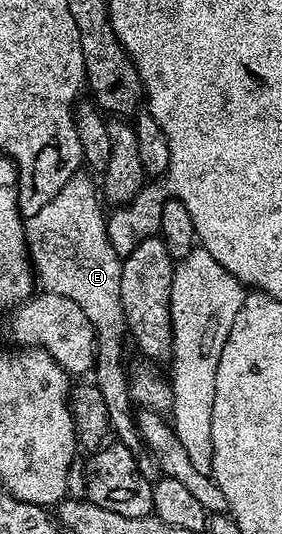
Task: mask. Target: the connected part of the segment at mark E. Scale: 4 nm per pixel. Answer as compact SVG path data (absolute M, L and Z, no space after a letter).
M79 170L64 187L60 194L40 210L40 214L29 217L26 225L26 245L30 247L30 262L34 266L36 280L45 291L52 294L64 294L72 298L80 310L92 322L96 337L96 359L92 369L100 394L104 394L104 406L108 406L108 418L117 443L125 446L136 458L140 474L154 482L162 476L158 460L142 441L138 433L138 421L135 413L130 413L132 401L128 383L128 368L122 365L122 335L128 329L124 310L120 302L120 270L122 257L118 256L106 232L107 217L102 214L103 201L99 189Z

